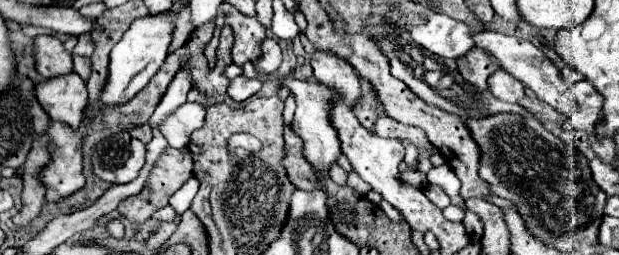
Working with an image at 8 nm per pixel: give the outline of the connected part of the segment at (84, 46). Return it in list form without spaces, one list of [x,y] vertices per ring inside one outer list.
[[[85,33],[85,35],[79,37],[79,43],[75,45],[73,53],[75,53],[75,55],[83,55],[83,57],[91,57],[91,47],[93,47],[93,43],[91,43],[91,35]]]

